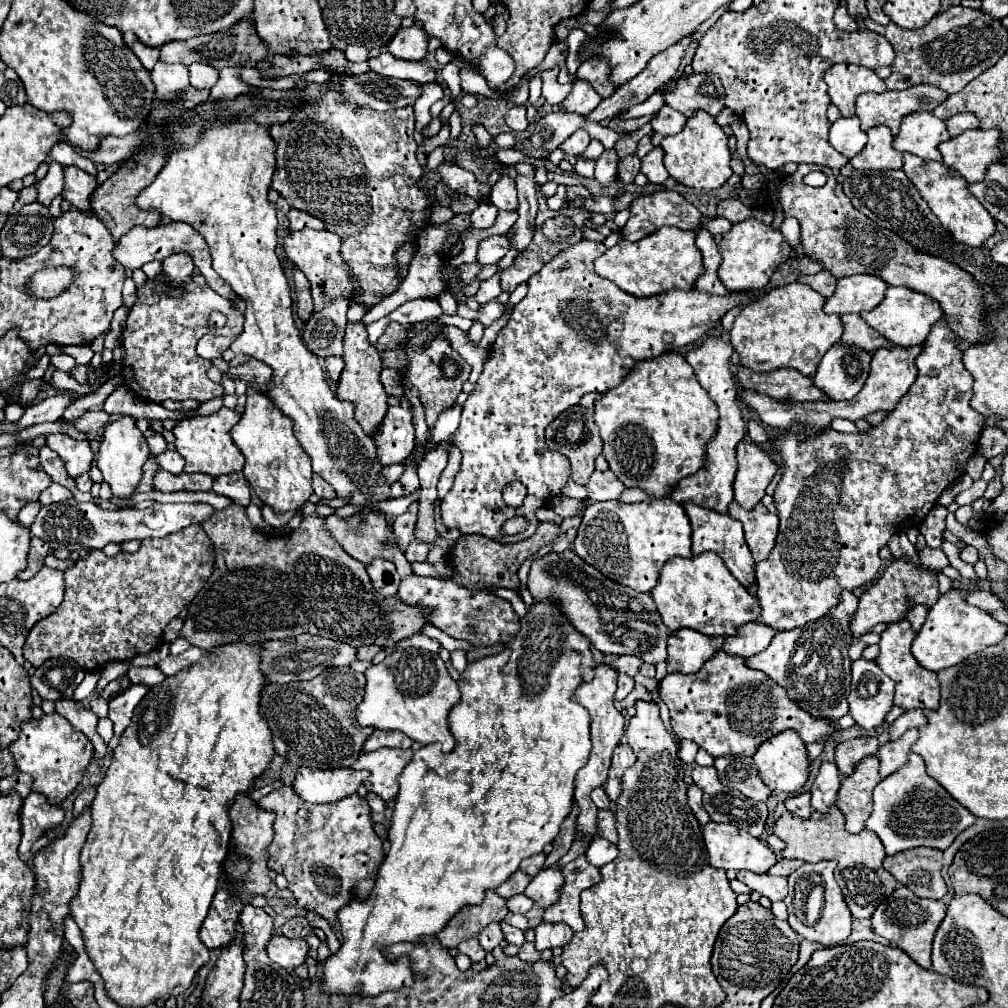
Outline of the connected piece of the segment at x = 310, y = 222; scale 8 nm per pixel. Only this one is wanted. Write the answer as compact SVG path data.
M290 210L288 214L290 220L290 230L302 230L302 228L316 228L316 230L324 230L324 222L320 218L314 218L308 212L300 212L300 210Z

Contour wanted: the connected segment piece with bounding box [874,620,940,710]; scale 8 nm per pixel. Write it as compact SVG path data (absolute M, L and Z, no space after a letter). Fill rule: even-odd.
M900 620L900 622L892 622L886 626L886 630L880 634L880 652L878 658L874 660L878 664L878 668L888 674L894 682L896 682L896 696L894 696L894 704L904 708L904 710L912 710L912 708L928 708L934 710L938 706L940 700L940 684L936 678L936 672L930 672L926 668L922 668L916 658L910 652L910 644L914 640L914 632L910 628L908 620Z

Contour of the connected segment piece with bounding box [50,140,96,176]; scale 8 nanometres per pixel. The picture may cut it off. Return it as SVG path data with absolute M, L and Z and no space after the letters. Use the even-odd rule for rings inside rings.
M60 140L60 142L52 148L50 160L60 162L60 164L64 164L64 166L78 166L78 168L86 170L88 174L96 176L96 166L94 166L94 162L90 162L90 160L84 158L84 156L80 156L80 154L78 154L68 142L64 142L64 140Z

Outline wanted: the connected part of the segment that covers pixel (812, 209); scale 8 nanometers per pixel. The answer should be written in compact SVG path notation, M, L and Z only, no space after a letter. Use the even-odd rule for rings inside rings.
M800 164L794 174L782 178L782 182L778 184L776 202L782 206L784 218L792 216L800 222L804 252L810 258L818 260L836 278L844 278L852 274L874 274L874 276L880 276L886 284L906 286L914 292L936 298L944 314L952 318L950 328L960 338L968 342L978 342L980 338L986 338L988 328L982 316L984 302L982 302L982 292L974 282L974 278L960 266L954 266L952 262L948 262L946 258L938 258L922 250L914 250L910 242L906 242L904 238L898 238L890 230L878 226L874 220L866 218L846 198L842 184L836 180L836 176L828 166ZM816 168L828 174L828 182L822 188L812 188L802 182L804 174Z

